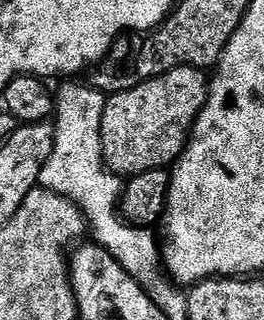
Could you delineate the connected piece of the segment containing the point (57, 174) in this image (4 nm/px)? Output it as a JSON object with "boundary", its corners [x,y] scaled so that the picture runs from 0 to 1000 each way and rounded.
{"boundary":[[[250,253],[235,275],[212,284],[212,381],[205,384],[205,463],[167,516],[167,528],[144,556],[148,575],[178,584],[186,597],[227,603],[258,628],[273,628],[311,656],[311,675],[326,681],[326,706],[348,725],[352,756],[367,759],[530,891],[530,903],[572,916],[629,909],[652,897],[652,875],[621,853],[614,825],[614,791],[606,781],[606,747],[583,738],[587,725],[564,709],[508,709],[496,697],[473,694],[455,669],[455,625],[462,616],[466,563],[413,531],[386,488],[386,431],[379,403],[394,378],[394,328],[405,300],[356,272],[311,253]]]}

